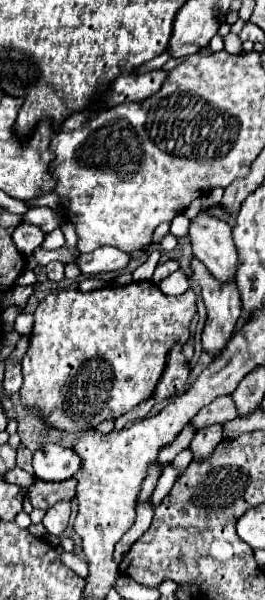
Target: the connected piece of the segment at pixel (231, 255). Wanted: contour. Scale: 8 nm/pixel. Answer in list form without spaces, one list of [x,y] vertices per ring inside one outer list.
[[[199,213],[197,219],[191,221],[189,237],[195,257],[219,283],[235,279],[239,259],[231,237],[231,227],[225,221],[215,219],[209,213]]]

